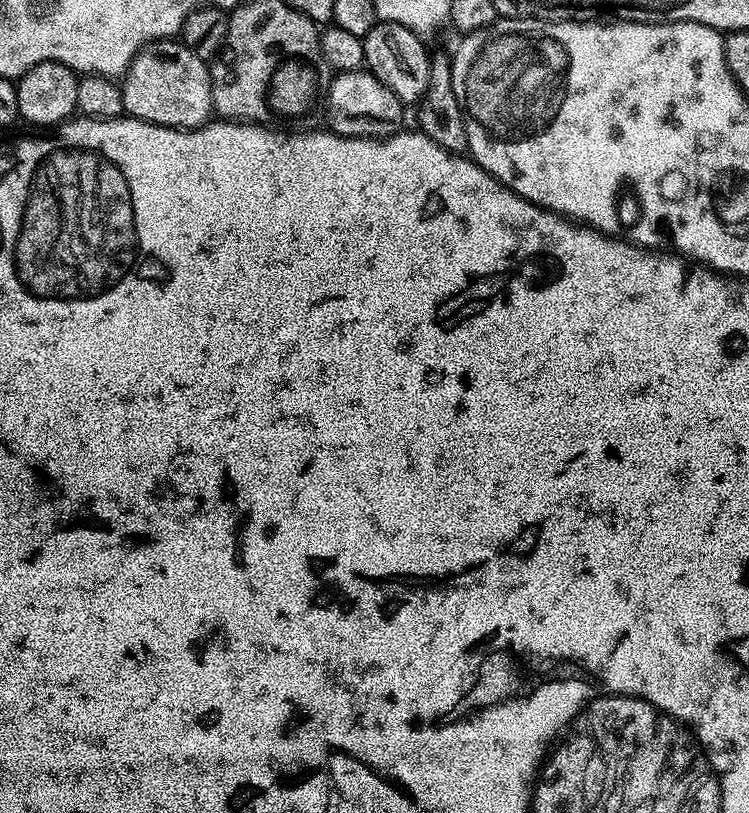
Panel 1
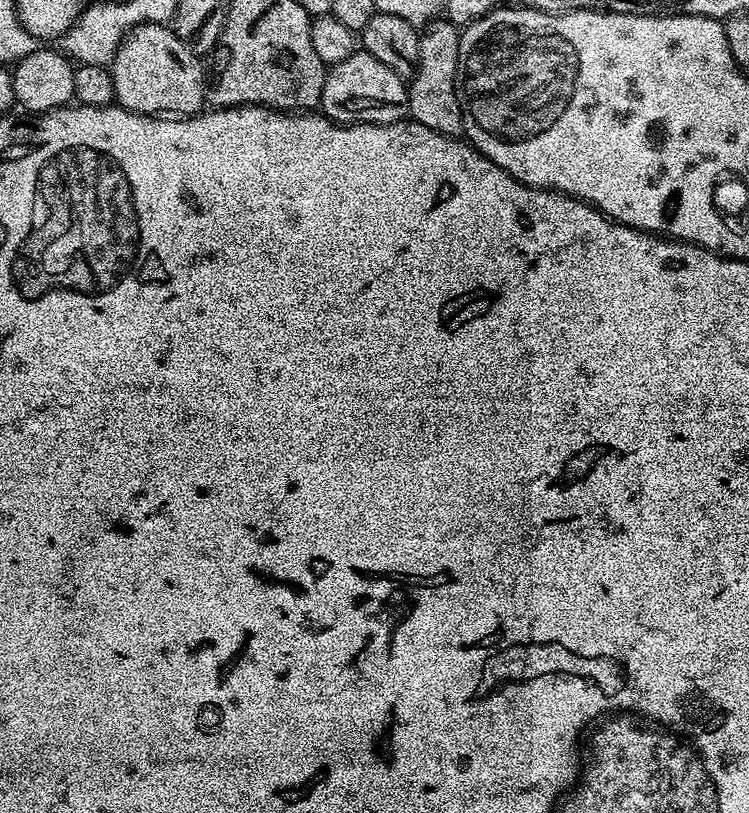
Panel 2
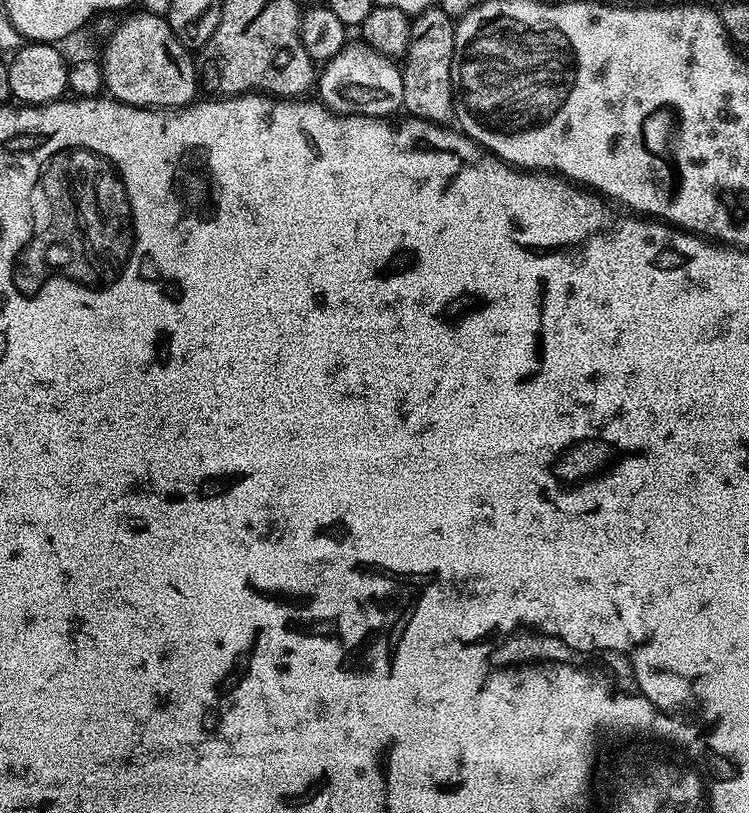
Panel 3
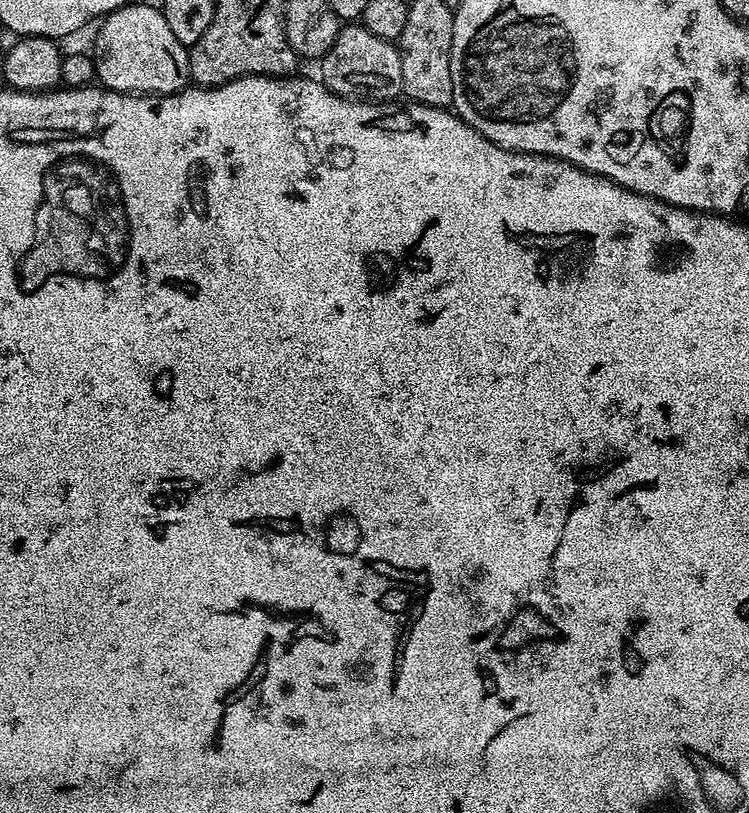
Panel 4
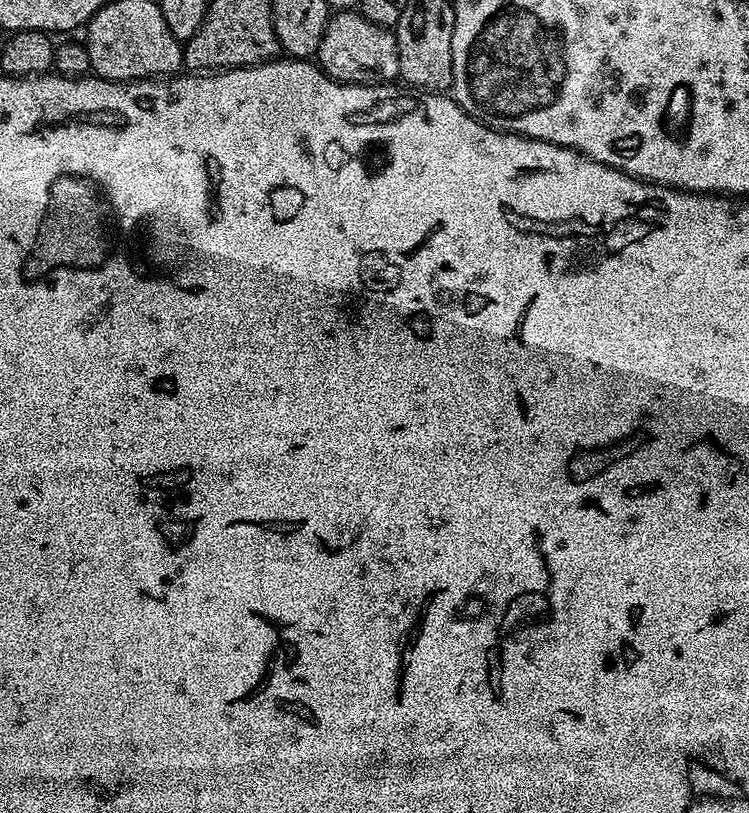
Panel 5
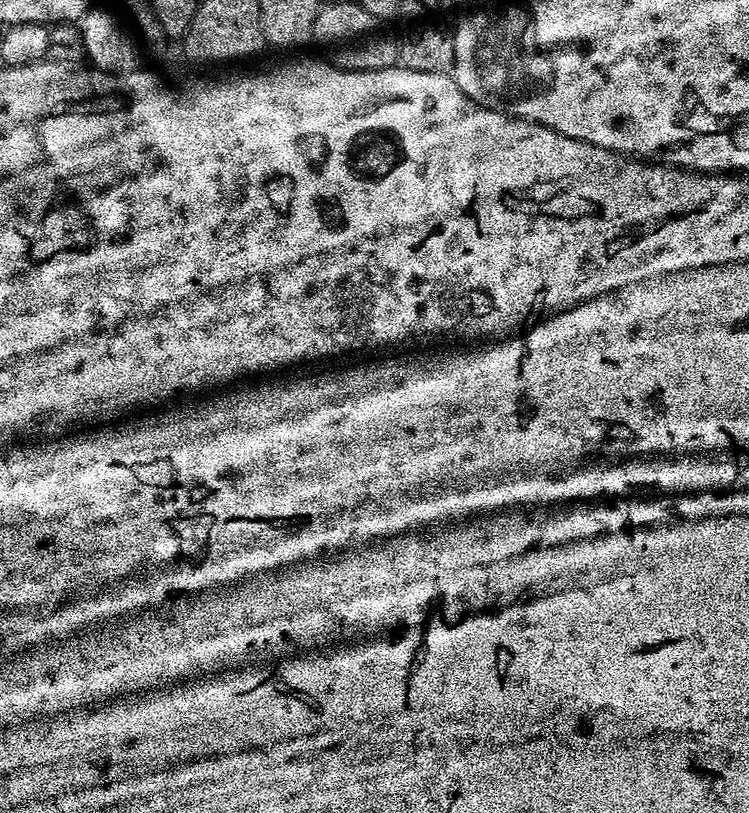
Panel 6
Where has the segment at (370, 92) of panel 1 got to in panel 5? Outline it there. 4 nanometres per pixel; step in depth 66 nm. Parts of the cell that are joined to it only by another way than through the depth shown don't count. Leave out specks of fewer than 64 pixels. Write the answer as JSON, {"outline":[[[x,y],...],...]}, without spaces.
{"outline":[[[340,10],[329,19],[328,26],[324,31],[324,37],[317,50],[315,59],[319,67],[324,69],[326,75],[333,80],[339,80],[346,84],[378,84],[392,82],[400,75],[398,66],[398,46],[395,35],[389,29],[370,22],[365,16],[361,16],[356,10]]]}

